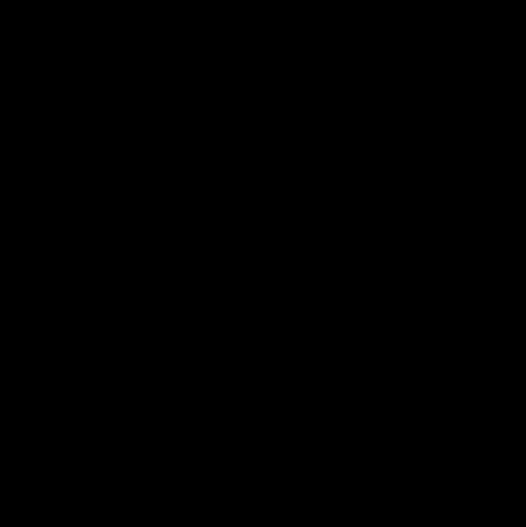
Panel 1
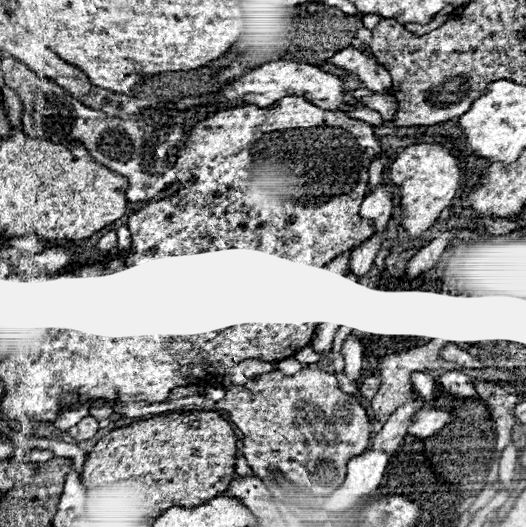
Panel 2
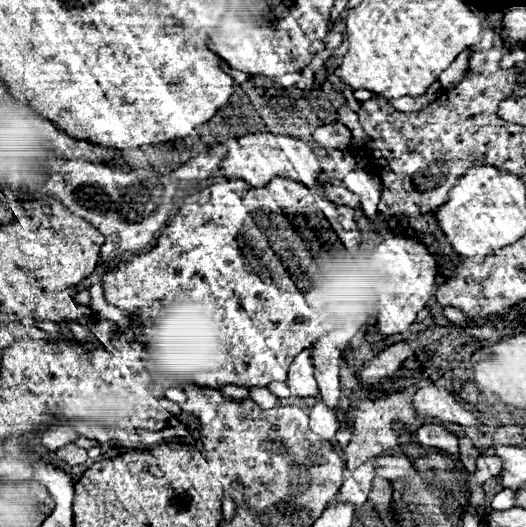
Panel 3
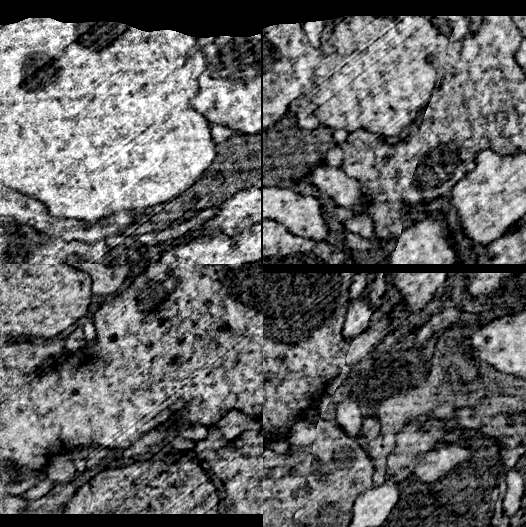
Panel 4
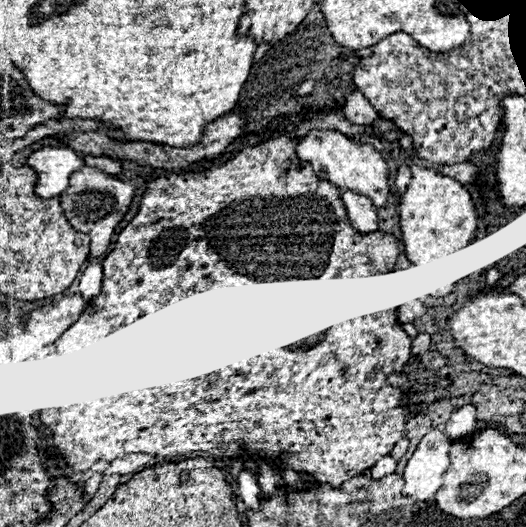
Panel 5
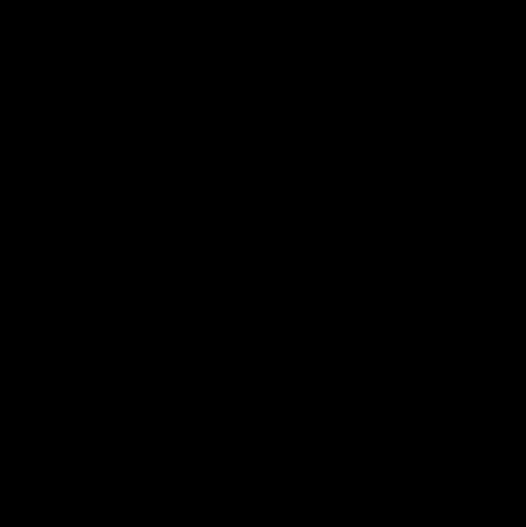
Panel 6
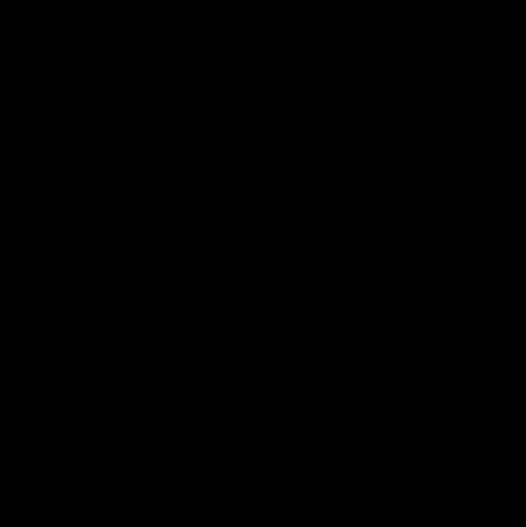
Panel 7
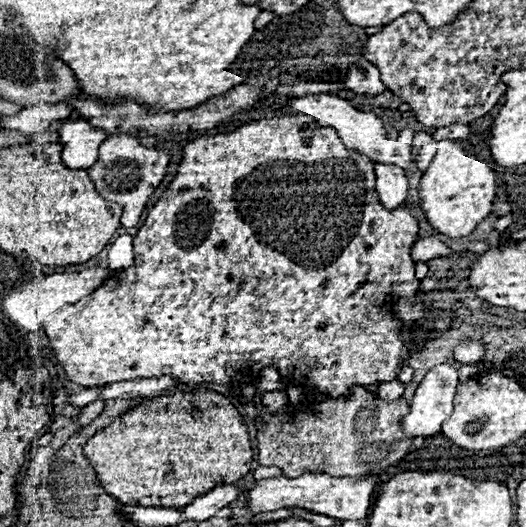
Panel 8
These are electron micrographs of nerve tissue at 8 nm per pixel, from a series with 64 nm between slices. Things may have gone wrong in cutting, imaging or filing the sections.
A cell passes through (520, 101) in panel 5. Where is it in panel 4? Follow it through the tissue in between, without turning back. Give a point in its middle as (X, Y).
(490, 201)

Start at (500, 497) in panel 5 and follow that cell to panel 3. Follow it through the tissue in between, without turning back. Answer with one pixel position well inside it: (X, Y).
(389, 467)

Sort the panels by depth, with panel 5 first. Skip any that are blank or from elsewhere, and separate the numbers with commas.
5, 8, 4, 2, 3

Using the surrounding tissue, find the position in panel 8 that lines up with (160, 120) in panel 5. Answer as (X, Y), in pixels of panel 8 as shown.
(190, 80)

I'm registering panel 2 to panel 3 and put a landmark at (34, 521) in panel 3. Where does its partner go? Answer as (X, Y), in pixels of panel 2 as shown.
(47, 507)

